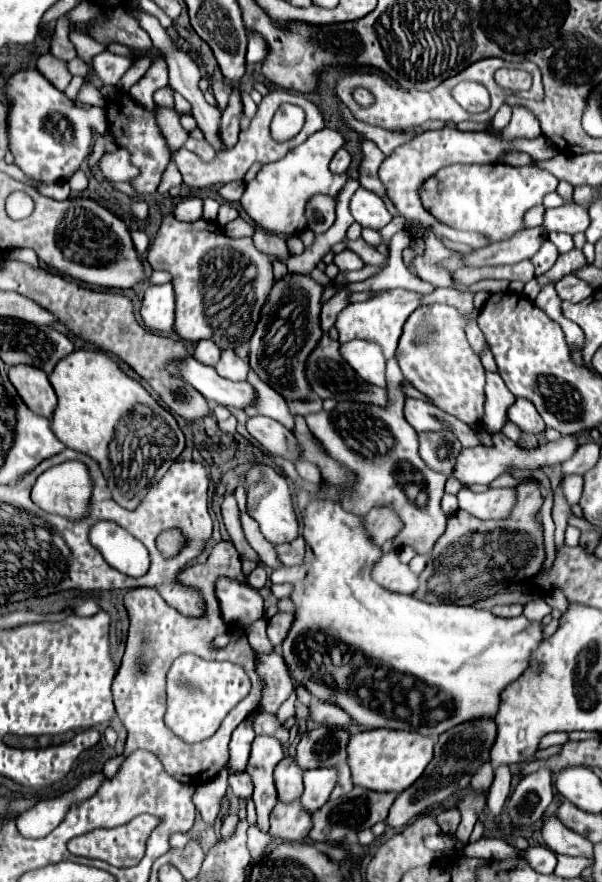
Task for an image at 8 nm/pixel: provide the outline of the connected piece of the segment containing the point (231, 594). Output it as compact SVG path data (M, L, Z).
M218 578L216 598L222 618L230 628L244 628L250 620L264 616L264 600L250 584L240 584L232 578Z

